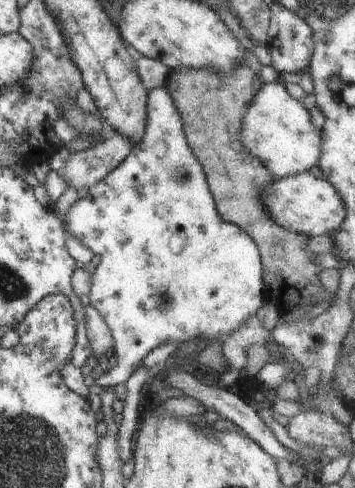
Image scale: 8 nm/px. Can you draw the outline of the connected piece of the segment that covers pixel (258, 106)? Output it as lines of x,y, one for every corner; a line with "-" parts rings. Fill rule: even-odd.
275,81
266,83
257,90
249,108
244,112
239,142
277,179
302,172
316,172
321,150
321,131
314,131
309,111
300,100
288,94
284,85

